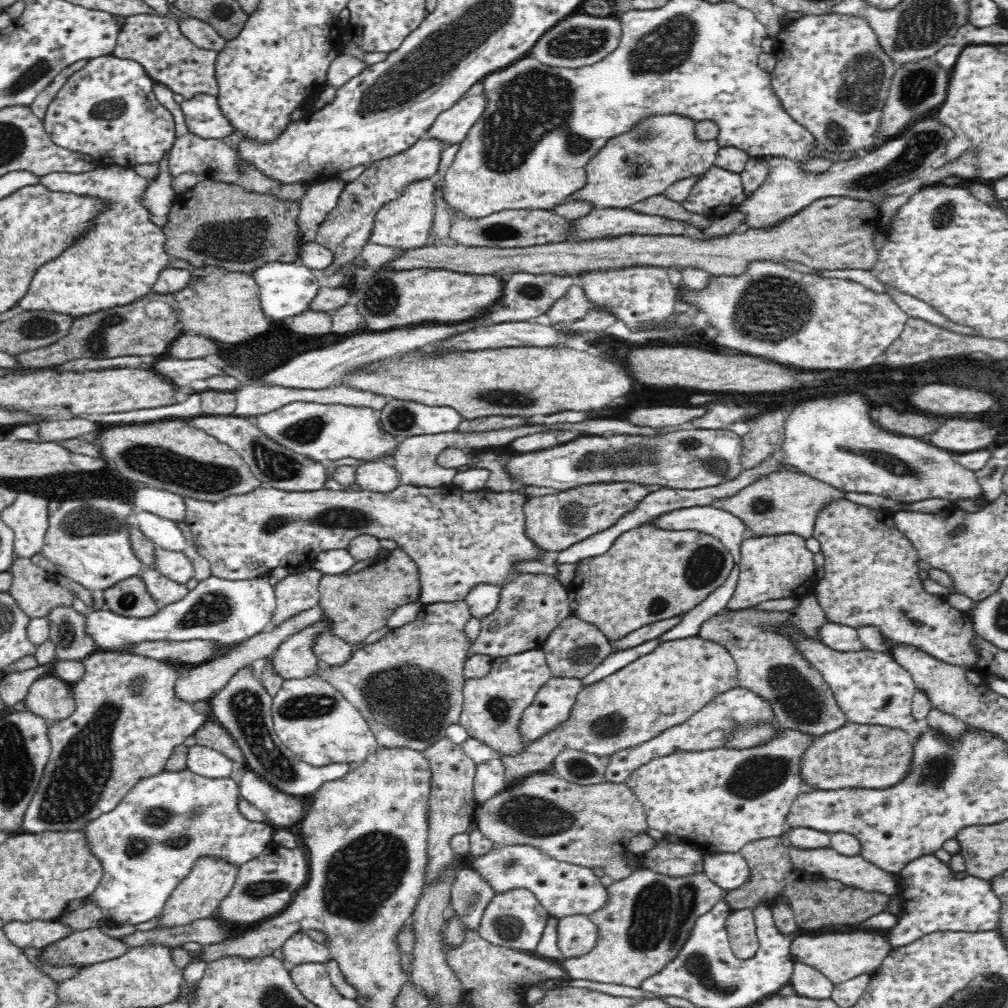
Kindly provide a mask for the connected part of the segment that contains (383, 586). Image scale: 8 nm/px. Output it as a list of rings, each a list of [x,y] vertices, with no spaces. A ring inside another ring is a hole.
[[[396,548],[396,550],[392,551],[392,554],[388,556],[388,560],[384,562],[384,564],[371,564],[369,567],[364,568],[364,570],[360,570],[354,574],[350,575],[323,575],[319,582],[319,605],[323,608],[325,612],[325,616],[328,619],[329,624],[332,624],[331,632],[338,638],[344,640],[344,642],[357,645],[359,642],[362,642],[365,638],[382,628],[387,627],[387,622],[390,619],[390,615],[398,608],[398,606],[402,606],[402,604],[414,602],[419,600],[420,594],[420,581],[419,581],[419,572],[417,565],[410,559],[400,548]]]

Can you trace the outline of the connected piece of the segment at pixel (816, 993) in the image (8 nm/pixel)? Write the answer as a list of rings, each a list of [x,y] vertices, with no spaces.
[[[800,961],[794,963],[791,986],[797,996],[812,999],[831,998],[834,989],[833,983],[824,974]]]

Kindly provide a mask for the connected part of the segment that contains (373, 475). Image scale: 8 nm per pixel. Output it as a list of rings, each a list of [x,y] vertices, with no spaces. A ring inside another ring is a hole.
[[[389,461],[363,463],[355,471],[359,490],[390,494],[401,486],[399,473]]]

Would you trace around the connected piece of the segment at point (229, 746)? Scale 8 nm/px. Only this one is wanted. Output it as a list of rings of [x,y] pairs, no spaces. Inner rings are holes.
[[[208,722],[194,733],[198,745],[213,748],[234,760],[234,763],[247,766],[245,756],[227,729],[218,722]]]

